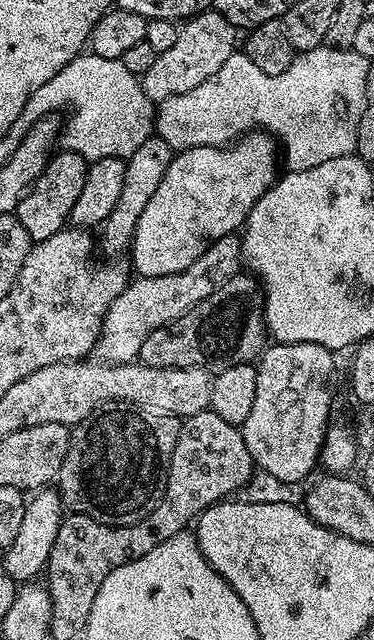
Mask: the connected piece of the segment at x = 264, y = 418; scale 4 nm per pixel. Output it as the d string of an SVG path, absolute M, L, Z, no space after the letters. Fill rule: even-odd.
M278 342L263 349L256 362L256 400L252 412L240 427L248 452L259 471L267 470L278 482L298 482L319 465L322 445L331 425L330 409L334 406L334 351L315 342Z

